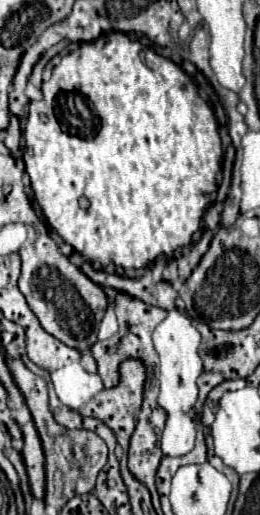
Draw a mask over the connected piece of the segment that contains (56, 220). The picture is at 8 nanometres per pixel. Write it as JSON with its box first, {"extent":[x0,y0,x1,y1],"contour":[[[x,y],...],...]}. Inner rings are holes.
{"extent":[23,32,223,270],"contour":[[[107,32],[93,42],[83,42],[79,46],[81,46],[81,50],[73,50],[73,52],[65,54],[61,58],[61,62],[57,66],[53,66],[51,78],[43,80],[43,84],[41,84],[43,100],[29,102],[29,116],[27,116],[25,130],[23,130],[25,172],[31,178],[31,188],[33,188],[35,200],[39,202],[51,228],[55,228],[59,232],[59,236],[67,244],[71,244],[83,258],[87,258],[91,264],[99,264],[103,268],[113,262],[115,266],[121,266],[121,268],[141,270],[149,262],[153,262],[159,254],[173,256],[179,248],[189,246],[193,234],[199,230],[203,212],[209,202],[207,196],[209,196],[209,192],[217,190],[215,178],[221,172],[223,148],[221,148],[221,140],[219,140],[217,120],[215,120],[213,110],[199,96],[195,82],[185,74],[185,70],[181,66],[177,66],[175,62],[171,62],[169,58],[159,56],[153,48],[143,46],[141,42],[131,38],[131,34]]]}

